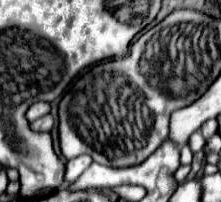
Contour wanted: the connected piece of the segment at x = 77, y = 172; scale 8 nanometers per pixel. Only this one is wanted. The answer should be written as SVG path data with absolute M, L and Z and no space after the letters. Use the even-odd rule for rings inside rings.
M77 156L77 158L73 158L73 160L69 160L67 162L67 172L65 172L65 180L67 182L75 182L87 168L89 168L89 164L91 164L93 160L91 160L91 156Z

